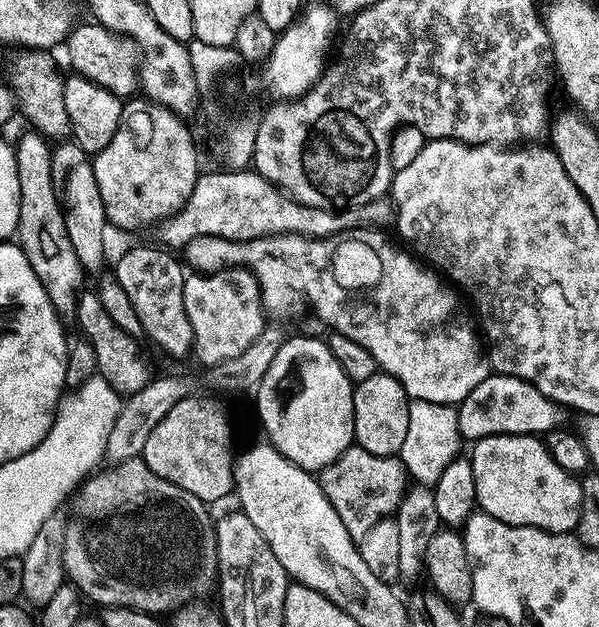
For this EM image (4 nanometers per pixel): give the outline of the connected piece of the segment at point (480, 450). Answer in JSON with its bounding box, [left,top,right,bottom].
[470,436,582,533]

